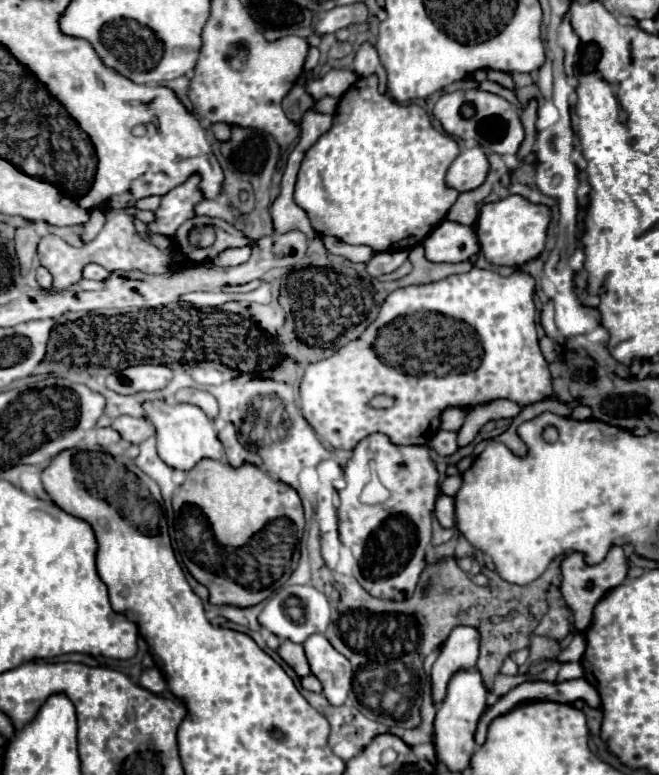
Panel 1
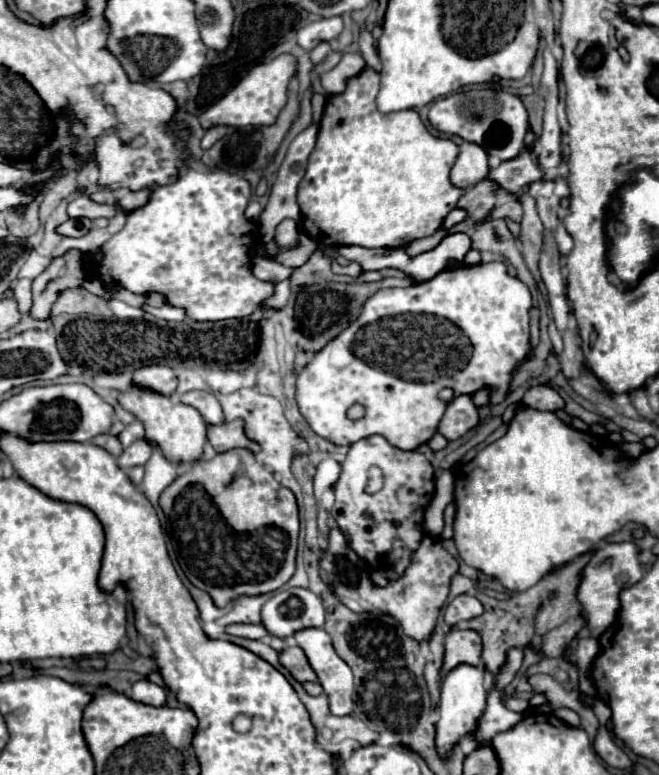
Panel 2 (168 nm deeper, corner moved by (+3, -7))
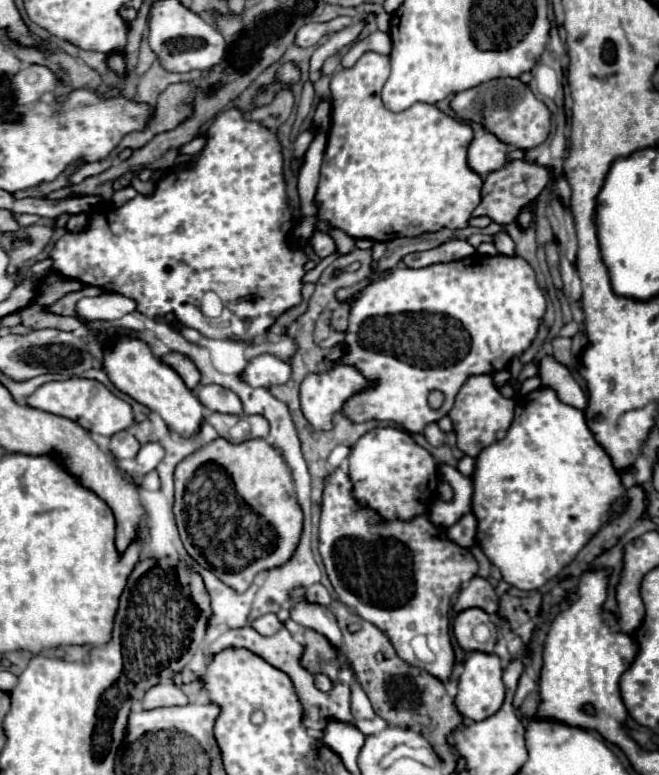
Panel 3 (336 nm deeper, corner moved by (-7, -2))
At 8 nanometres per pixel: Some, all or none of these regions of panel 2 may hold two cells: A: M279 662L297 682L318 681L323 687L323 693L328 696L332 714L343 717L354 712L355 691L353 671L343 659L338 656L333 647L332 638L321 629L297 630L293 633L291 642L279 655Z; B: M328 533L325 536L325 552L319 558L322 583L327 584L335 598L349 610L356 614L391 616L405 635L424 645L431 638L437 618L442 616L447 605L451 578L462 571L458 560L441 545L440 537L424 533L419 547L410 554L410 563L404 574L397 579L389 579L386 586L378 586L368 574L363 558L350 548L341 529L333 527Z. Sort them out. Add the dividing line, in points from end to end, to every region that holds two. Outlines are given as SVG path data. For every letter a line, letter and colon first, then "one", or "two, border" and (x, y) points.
A: two, border (291, 642), (295, 642), (304, 651), (305, 657), (318, 680)
B: one

